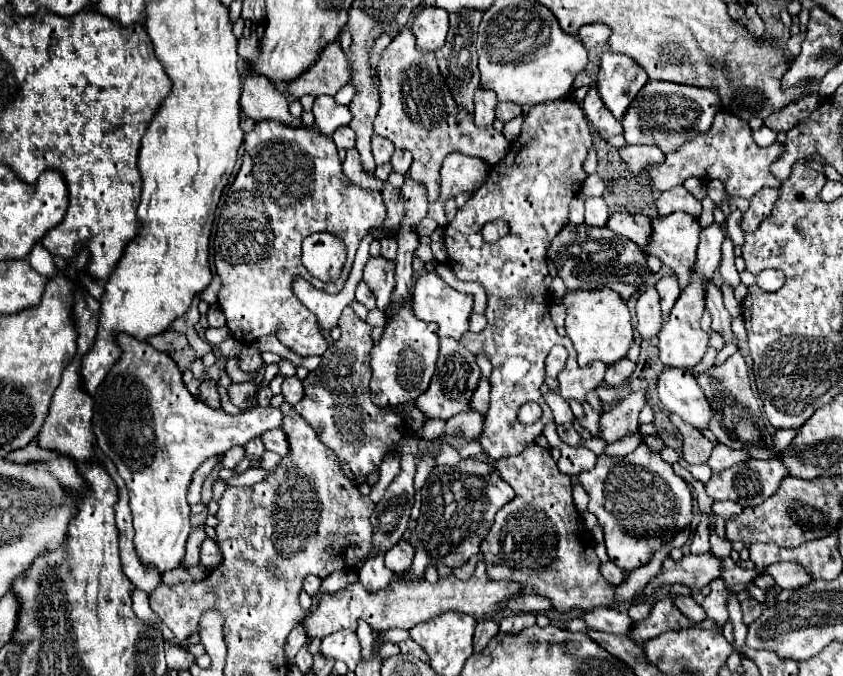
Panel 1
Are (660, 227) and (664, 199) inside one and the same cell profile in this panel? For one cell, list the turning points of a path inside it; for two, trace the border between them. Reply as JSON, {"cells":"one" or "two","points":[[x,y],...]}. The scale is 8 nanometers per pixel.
{"cells":"two","points":[[659,216],[668,216],[674,214],[675,212],[681,211],[690,214],[692,217],[699,219]]}

